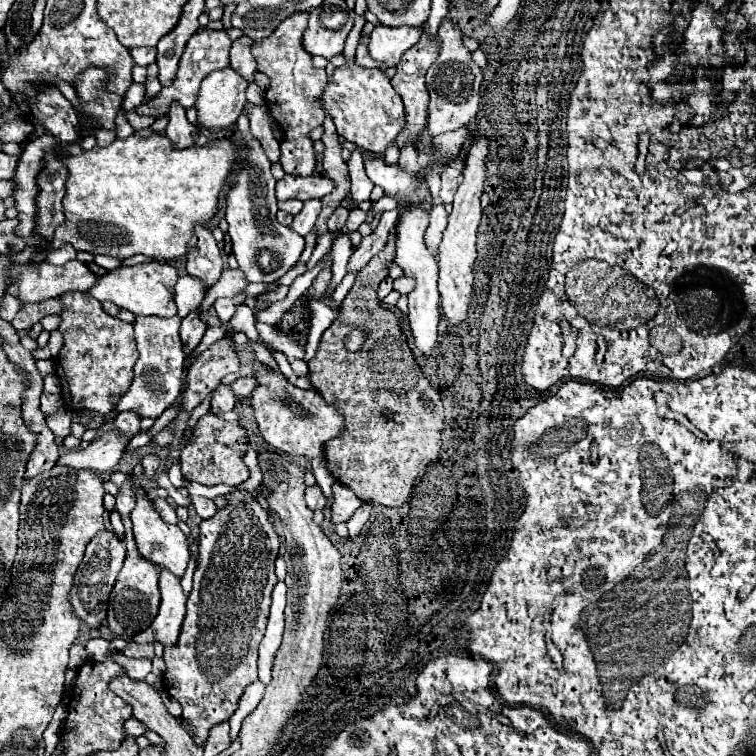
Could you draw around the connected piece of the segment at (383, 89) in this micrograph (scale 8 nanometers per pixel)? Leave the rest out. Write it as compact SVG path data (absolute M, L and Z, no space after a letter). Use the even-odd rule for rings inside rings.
M357 63L341 65L335 69L321 98L341 99L340 104L337 99L331 102L333 104L333 123L337 125L337 133L341 137L355 143L361 149L383 153L405 127L403 101L397 95L397 91L391 87L389 77L385 77L381 69L365 69ZM335 105L343 106L343 109L335 111Z

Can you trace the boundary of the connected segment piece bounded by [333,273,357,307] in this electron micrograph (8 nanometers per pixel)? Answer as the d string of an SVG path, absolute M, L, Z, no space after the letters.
M347 273L340 285L335 289L333 293L333 301L335 301L335 307L341 306L343 299L353 286L356 276L356 273Z

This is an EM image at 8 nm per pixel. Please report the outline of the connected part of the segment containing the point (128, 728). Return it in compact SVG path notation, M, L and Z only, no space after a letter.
M132 716L124 723L124 731L125 731L124 738L128 737L137 738L141 735L144 735L147 730L148 728L144 723L140 722L138 719Z

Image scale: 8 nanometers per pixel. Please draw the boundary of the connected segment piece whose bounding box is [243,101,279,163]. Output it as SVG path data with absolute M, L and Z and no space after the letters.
M245 103L243 113L249 117L251 123L251 131L253 135L261 141L267 157L275 163L279 159L279 141L273 137L271 133L271 113L265 105L253 105L253 103Z

